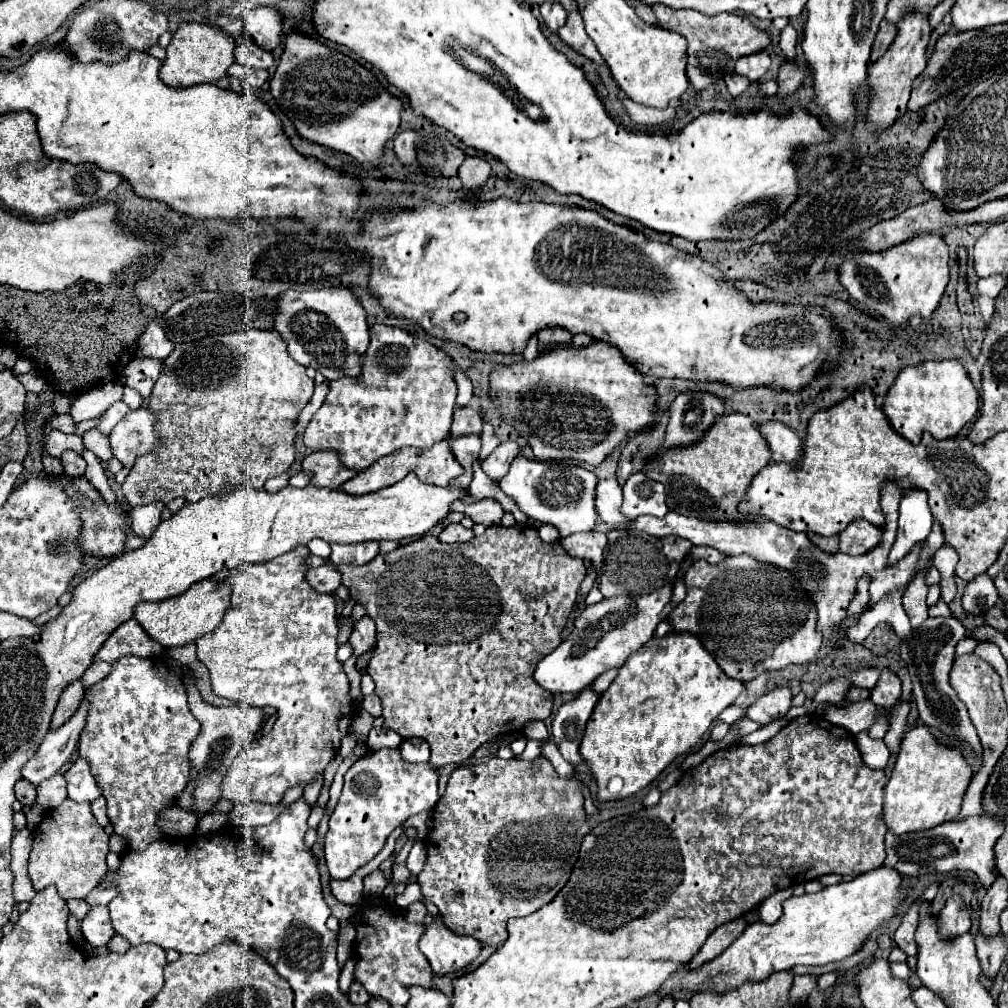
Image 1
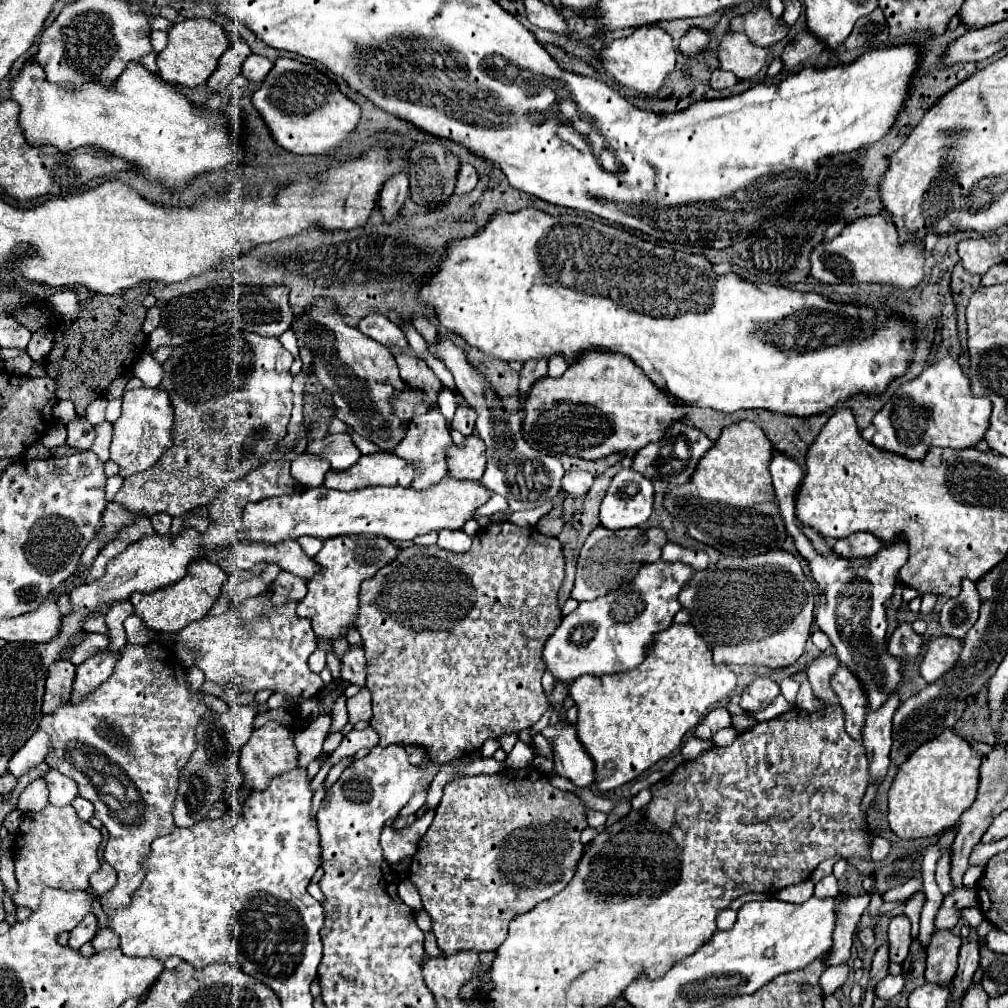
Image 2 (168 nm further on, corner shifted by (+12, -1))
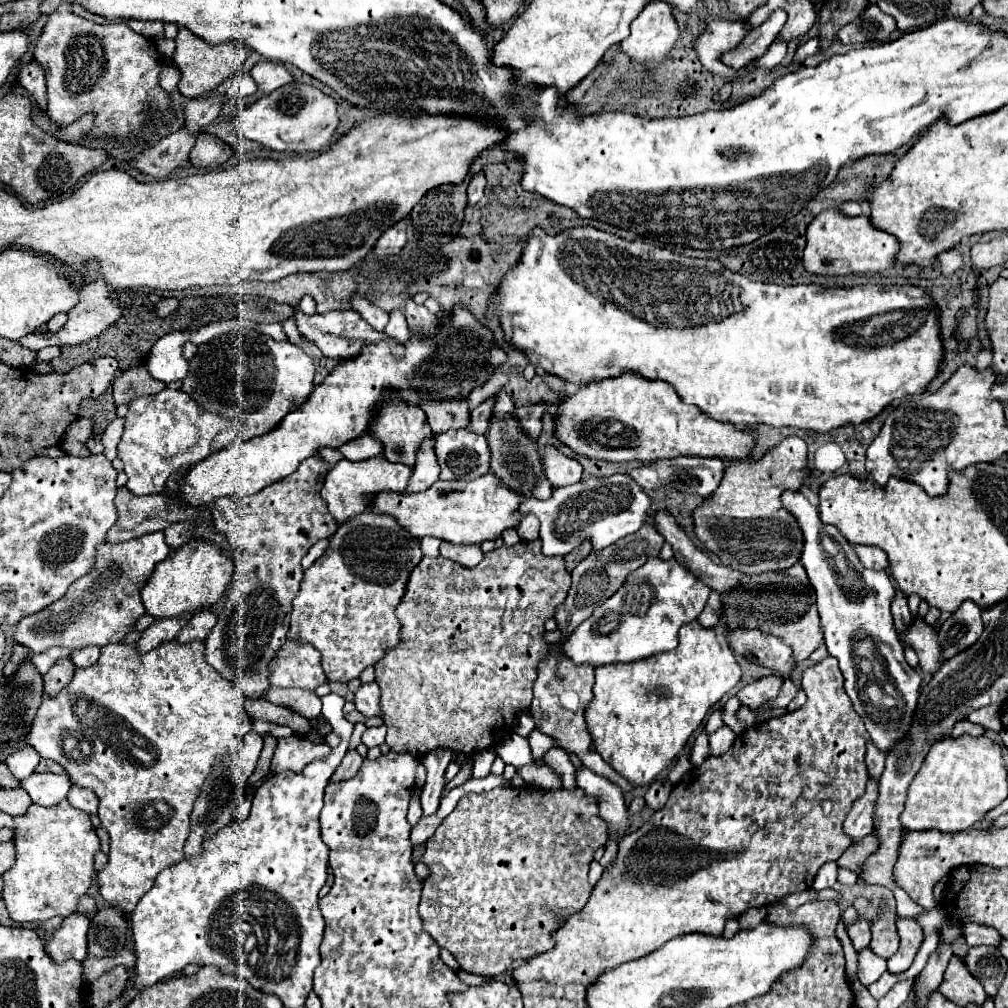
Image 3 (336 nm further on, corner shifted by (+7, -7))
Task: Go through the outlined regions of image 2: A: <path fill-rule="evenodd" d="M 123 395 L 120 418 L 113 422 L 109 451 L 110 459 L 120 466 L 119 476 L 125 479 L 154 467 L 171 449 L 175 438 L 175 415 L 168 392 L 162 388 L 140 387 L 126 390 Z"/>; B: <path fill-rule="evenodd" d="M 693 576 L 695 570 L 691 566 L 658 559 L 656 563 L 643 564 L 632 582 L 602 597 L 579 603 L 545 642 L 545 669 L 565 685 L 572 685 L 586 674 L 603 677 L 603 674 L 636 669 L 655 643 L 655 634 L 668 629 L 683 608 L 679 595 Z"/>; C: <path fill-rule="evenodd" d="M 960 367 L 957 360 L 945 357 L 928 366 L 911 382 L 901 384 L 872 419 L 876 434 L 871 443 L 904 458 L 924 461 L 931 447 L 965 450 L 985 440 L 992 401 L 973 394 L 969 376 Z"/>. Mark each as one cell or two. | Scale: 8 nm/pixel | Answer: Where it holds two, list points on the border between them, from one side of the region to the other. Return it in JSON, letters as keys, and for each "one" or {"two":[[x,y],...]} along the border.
{"A":"one","B":"one","C":"one"}

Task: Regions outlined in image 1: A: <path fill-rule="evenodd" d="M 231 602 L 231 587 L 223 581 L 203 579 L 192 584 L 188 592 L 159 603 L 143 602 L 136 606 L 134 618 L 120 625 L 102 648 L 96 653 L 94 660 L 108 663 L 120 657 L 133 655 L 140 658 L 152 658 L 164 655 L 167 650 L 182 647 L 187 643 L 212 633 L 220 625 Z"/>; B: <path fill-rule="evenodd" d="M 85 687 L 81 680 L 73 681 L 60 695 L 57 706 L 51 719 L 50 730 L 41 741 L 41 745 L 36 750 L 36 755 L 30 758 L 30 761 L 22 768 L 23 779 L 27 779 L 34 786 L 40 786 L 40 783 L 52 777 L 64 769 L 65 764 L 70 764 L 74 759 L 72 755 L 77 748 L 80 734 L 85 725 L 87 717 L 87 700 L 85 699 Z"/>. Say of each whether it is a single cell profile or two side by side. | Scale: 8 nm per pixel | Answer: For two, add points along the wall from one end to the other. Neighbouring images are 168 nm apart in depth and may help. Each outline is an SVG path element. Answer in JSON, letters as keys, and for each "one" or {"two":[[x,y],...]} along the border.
{"A":{"two":[[133,619],[153,640],[167,649]]},"B":{"two":[[85,699],[66,721],[58,728],[50,730]]}}

